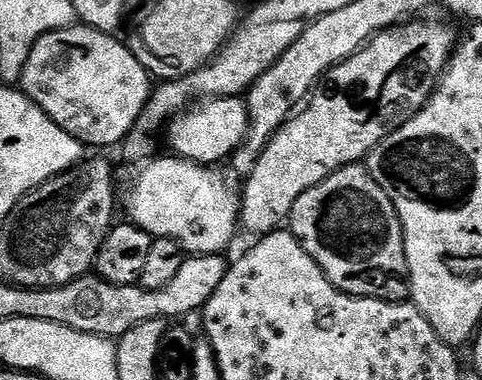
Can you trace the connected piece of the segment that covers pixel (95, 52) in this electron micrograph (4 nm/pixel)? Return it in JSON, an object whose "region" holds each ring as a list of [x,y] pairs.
{"region":[[[72,24],[63,30],[54,30],[45,36],[41,36],[37,40],[37,44],[33,44],[33,52],[29,52],[29,60],[25,60],[25,68],[23,69],[23,77],[21,79],[21,89],[23,93],[29,96],[29,100],[33,100],[33,104],[37,104],[37,108],[41,108],[41,112],[45,112],[45,116],[52,118],[57,125],[65,132],[69,132],[69,136],[73,136],[82,142],[84,147],[91,146],[115,146],[127,141],[127,133],[130,132],[137,124],[137,120],[141,116],[141,112],[145,108],[145,104],[151,98],[153,89],[153,81],[147,75],[147,70],[143,67],[143,62],[126,46],[123,42],[118,42],[115,34],[106,34],[100,30],[95,30],[91,26],[82,24]]]}

